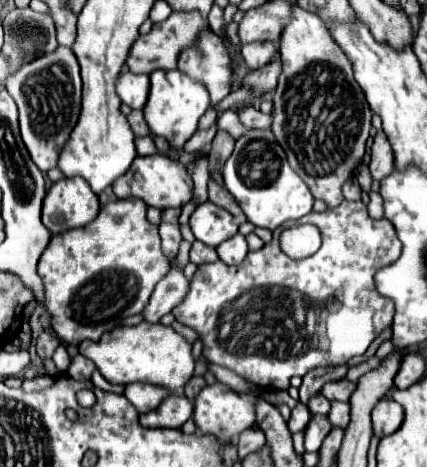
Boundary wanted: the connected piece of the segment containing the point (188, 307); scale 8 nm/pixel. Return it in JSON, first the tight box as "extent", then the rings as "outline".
{"extent":[172,200,400,390],"outline":[[[344,200],[334,210],[310,212],[304,222],[316,222],[322,246],[316,254],[292,260],[280,250],[280,234],[286,230],[282,224],[274,230],[270,244],[264,244],[256,252],[248,252],[246,260],[238,266],[226,266],[224,262],[200,264],[194,278],[190,280],[190,290],[186,298],[172,310],[178,322],[194,328],[204,342],[204,356],[208,362],[234,370],[244,380],[264,388],[264,390],[288,390],[292,376],[304,376],[314,368],[328,368],[346,364],[354,356],[362,356],[372,340],[376,338],[374,316],[378,312],[378,336],[390,328],[394,318],[394,304],[374,288],[374,272],[388,266],[400,256],[400,242],[396,238],[394,226],[382,220],[370,220],[366,214],[366,204]]]}

